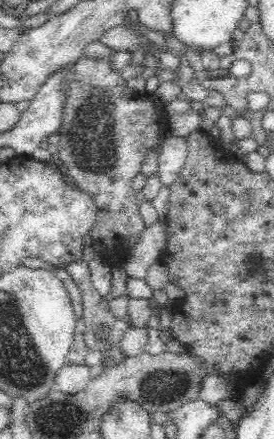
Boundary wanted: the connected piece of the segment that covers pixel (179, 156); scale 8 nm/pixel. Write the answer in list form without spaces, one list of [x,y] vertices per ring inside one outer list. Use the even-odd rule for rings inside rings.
[[[169,135],[158,157],[157,172],[161,174],[161,182],[170,185],[181,173],[185,159],[189,153],[189,142],[184,136]]]

